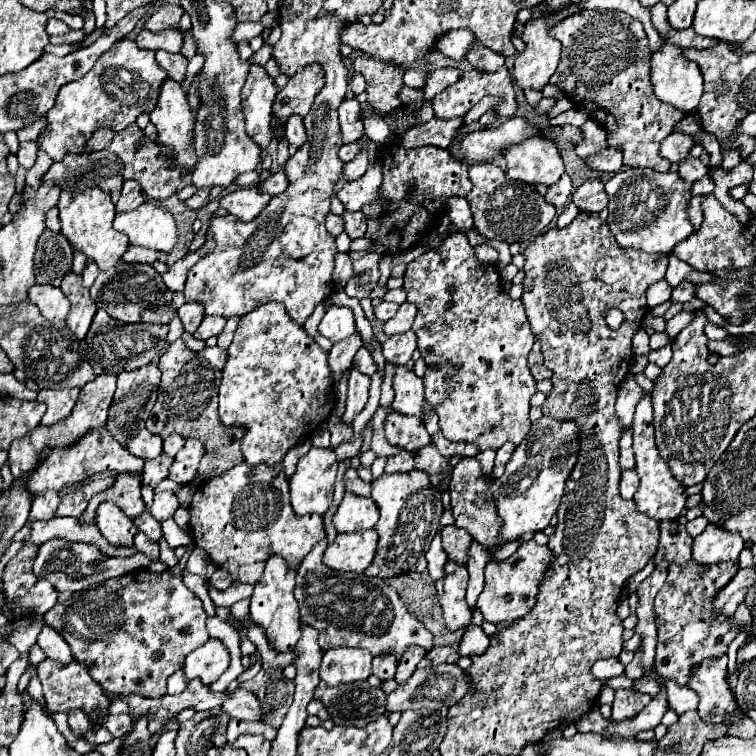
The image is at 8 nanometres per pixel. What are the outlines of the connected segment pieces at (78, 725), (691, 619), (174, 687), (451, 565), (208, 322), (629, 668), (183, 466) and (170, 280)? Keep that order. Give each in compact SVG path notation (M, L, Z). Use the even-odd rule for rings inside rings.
M70 711L68 713L68 723L70 723L70 727L74 729L76 735L82 735L84 731L88 731L92 727L86 713L80 713L80 711Z
M690 559L684 567L676 563L668 567L668 579L658 591L654 603L658 619L658 647L654 667L660 679L674 679L678 681L678 685L688 685L688 681L692 679L692 669L696 665L700 665L708 657L722 657L728 651L728 645L740 631L740 625L734 621L734 617L716 619L712 601L728 585L738 569L738 561L700 565L694 559Z
M180 665L180 669L172 673L172 677L168 677L168 695L178 695L186 687L188 687L188 677L184 675L184 667Z
M448 561L444 565L444 575L436 581L436 589L444 611L444 621L452 631L470 625L470 619L472 619L472 611L468 609L464 599L466 585L468 585L466 567L454 561Z
M206 315L204 321L200 323L198 331L194 333L194 337L206 341L212 335L220 335L220 331L224 329L224 325L226 325L226 319L224 317L210 317L210 315Z
M642 651L634 653L634 659L626 665L626 675L632 677L632 679L640 679L644 675L644 669L642 669Z
M186 439L186 445L174 457L174 463L170 467L170 479L180 483L192 481L202 457L204 457L202 443L198 439Z
M207 232L206 243L204 243L200 249L196 249L196 251L188 253L186 257L182 257L178 263L174 263L174 265L170 267L168 273L162 275L166 287L168 287L170 291L184 291L184 283L186 283L186 275L188 275L190 267L196 265L196 261L200 261L200 259L202 259L206 253L210 253L212 249L214 249L214 239L212 235Z

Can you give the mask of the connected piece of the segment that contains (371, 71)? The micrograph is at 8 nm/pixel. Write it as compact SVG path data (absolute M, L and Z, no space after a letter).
M358 57L354 59L354 71L366 77L368 105L376 113L384 117L386 113L404 109L402 101L398 99L398 93L404 87L404 69L400 65L378 61L372 57Z

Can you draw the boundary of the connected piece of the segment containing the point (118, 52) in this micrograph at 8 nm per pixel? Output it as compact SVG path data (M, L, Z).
M122 39L112 45L110 51L100 55L96 65L86 73L86 77L72 81L60 89L56 105L48 111L48 129L40 135L38 147L44 149L54 161L62 161L68 153L84 153L86 143L98 129L122 131L136 123L138 115L152 113L162 83L168 73L158 67L154 51L140 49L136 41Z

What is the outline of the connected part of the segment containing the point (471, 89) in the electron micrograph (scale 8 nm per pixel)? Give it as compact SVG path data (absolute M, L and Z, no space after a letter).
M502 65L500 69L492 71L492 73L484 73L484 71L478 71L478 69L472 69L472 71L462 71L462 77L458 83L450 85L448 89L444 89L440 95L434 97L432 105L434 105L434 115L436 117L460 117L460 115L466 115L482 97L486 95L498 95L504 99L504 103L500 103L498 107L494 107L498 111L498 123L510 119L510 115L516 111L516 101L514 101L514 87L512 87L512 79L510 79L510 73L508 69Z

